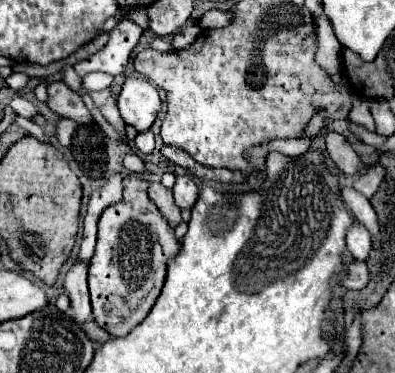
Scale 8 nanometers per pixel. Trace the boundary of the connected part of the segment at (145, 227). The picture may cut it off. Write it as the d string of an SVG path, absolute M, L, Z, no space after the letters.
M138 174L126 176L122 200L108 206L98 222L98 242L90 260L88 286L94 320L112 336L126 336L148 316L162 292L166 262L182 250L174 226L150 200L148 186L150 182Z

